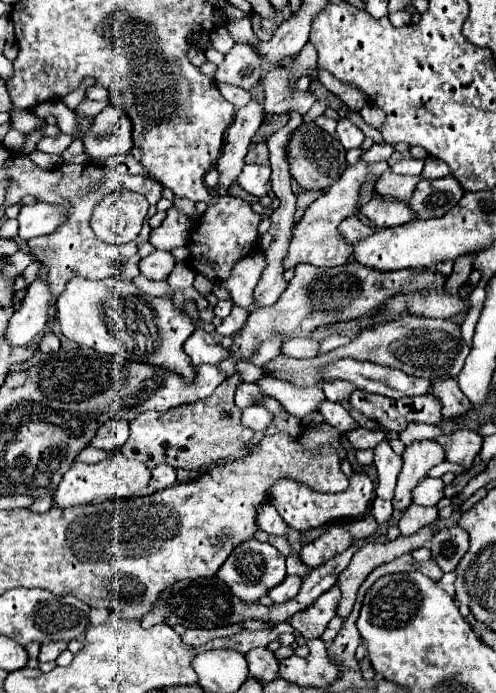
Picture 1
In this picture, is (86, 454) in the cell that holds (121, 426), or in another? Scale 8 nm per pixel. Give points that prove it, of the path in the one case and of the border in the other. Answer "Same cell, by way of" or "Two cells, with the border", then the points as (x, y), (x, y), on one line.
Two cells, with the border (90, 444), (93, 448), (99, 450), (122, 451)

